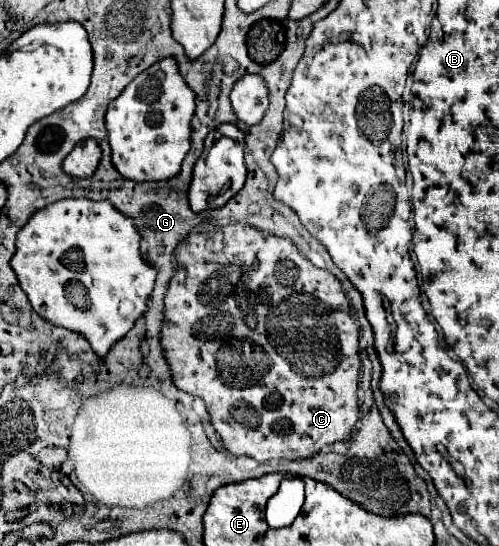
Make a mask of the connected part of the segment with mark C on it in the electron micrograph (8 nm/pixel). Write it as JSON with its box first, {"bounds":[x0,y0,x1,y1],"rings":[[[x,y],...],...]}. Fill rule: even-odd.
{"bounds":[163,222,361,462],"rings":[[[203,222],[201,226],[195,226],[191,234],[187,234],[179,246],[175,248],[175,276],[169,280],[167,286],[167,296],[165,296],[165,322],[163,322],[163,350],[167,354],[167,362],[171,366],[173,382],[179,386],[179,390],[189,392],[193,396],[199,396],[205,400],[207,410],[211,414],[211,422],[215,430],[221,434],[225,448],[233,456],[251,456],[257,462],[267,462],[275,458],[287,458],[287,460],[297,460],[297,458],[309,458],[311,454],[317,454],[321,448],[349,440],[355,424],[359,422],[359,370],[361,370],[361,358],[359,358],[359,322],[353,314],[351,302],[347,294],[341,288],[341,282],[337,280],[335,274],[329,270],[313,266],[305,256],[301,256],[295,248],[295,244],[289,238],[273,236],[273,234],[263,234],[261,230],[247,226],[247,224],[227,224],[219,226],[215,222]]]}

